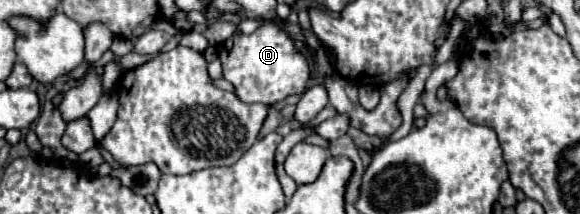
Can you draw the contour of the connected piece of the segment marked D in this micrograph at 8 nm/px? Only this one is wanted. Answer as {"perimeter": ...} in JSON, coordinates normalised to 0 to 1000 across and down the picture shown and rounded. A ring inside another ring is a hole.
{"perimeter":[[[450,117],[433,164],[402,164],[374,210],[384,294],[384,360],[405,397],[405,444],[422,481],[471,491],[498,444],[522,444],[533,379],[533,304],[505,220],[498,164],[474,117]]]}

